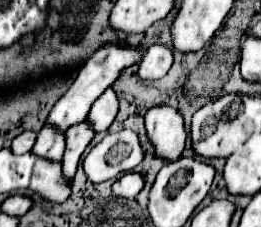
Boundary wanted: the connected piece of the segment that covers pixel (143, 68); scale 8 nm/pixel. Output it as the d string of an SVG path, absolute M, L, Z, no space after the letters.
M154 43L148 47L148 51L142 57L142 63L138 67L138 75L142 79L162 79L168 69L172 67L172 49L160 43Z

